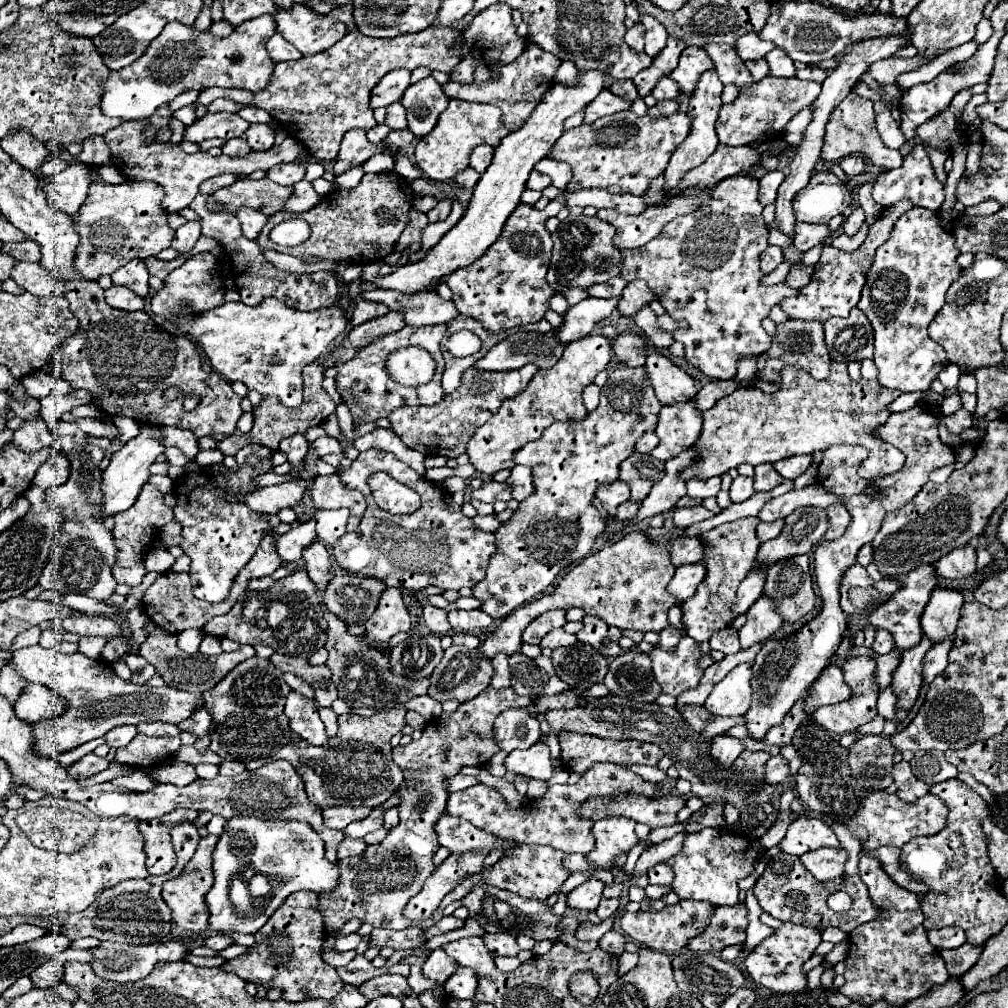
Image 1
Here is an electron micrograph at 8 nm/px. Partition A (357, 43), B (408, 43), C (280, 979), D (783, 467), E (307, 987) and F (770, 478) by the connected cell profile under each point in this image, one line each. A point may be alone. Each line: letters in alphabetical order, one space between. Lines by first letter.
A B
C E
D
F

